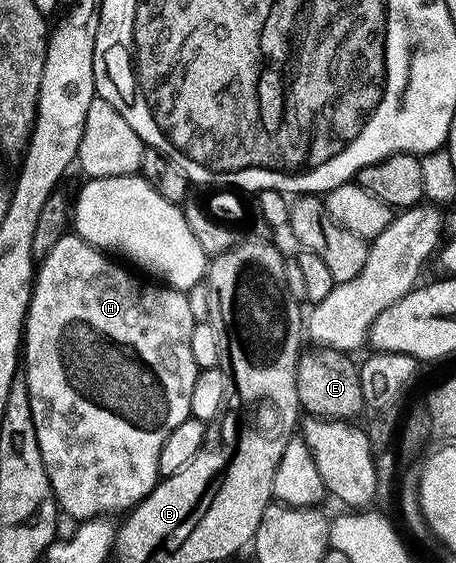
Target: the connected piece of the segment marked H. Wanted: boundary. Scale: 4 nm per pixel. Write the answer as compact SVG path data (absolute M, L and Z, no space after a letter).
M75 232L65 233L39 262L32 287L32 302L28 308L28 317L24 320L22 376L26 379L30 395L30 415L34 415L34 431L38 431L38 451L42 451L42 463L46 463L46 475L50 475L50 487L54 487L56 504L67 516L69 513L75 519L91 519L120 512L123 514L139 504L161 480L158 459L162 443L170 439L170 431L174 431L178 423L192 416L190 394L194 391L194 379L198 370L194 351L190 351L190 335L196 321L190 313L188 294L179 289L171 289L163 283L147 285L135 277L137 274L131 268L128 270L123 267L128 268L109 256L105 250L76 236Z

